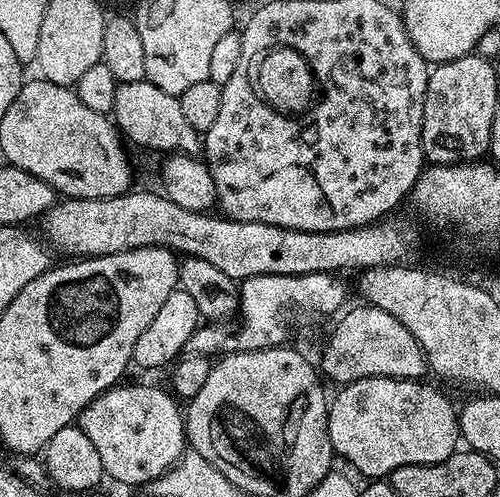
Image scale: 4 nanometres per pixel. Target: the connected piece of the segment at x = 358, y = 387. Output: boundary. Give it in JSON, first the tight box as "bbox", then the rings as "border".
{"bbox":[328,375,460,481],"border":[[[373,375],[358,379],[341,388],[338,396],[328,403],[328,433],[339,460],[347,459],[356,470],[370,481],[389,477],[400,465],[432,465],[444,461],[460,447],[458,411],[434,387],[417,379],[390,379]]]}

